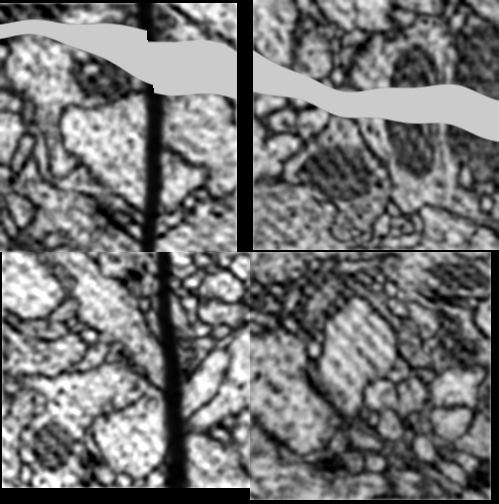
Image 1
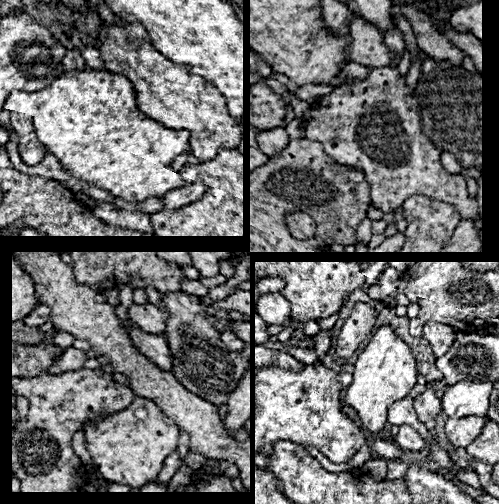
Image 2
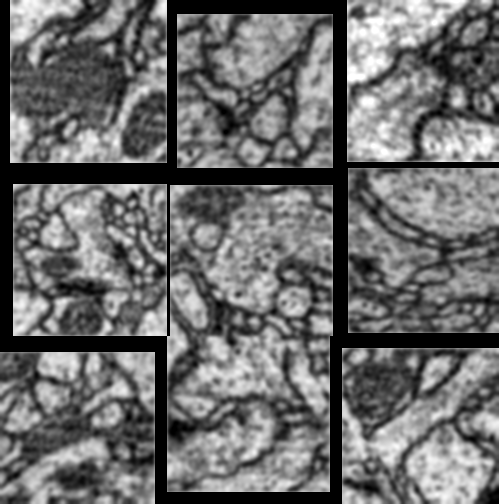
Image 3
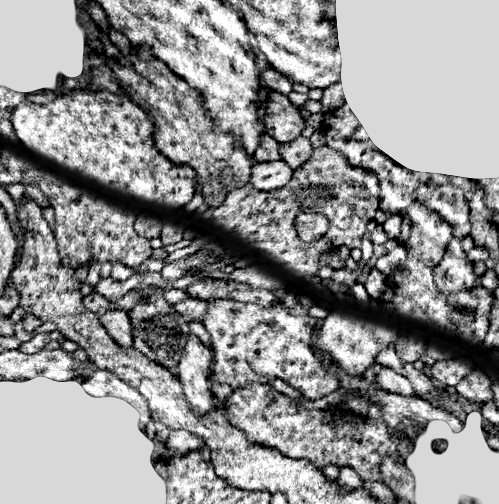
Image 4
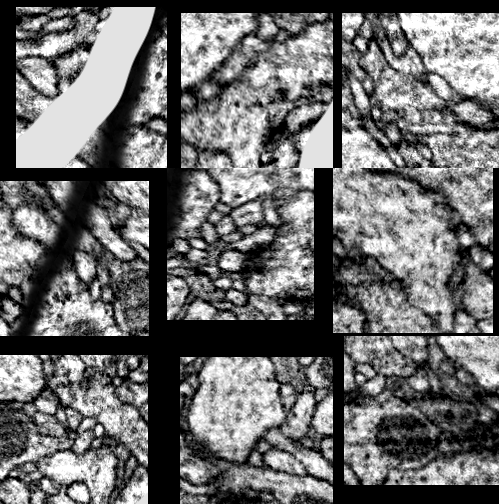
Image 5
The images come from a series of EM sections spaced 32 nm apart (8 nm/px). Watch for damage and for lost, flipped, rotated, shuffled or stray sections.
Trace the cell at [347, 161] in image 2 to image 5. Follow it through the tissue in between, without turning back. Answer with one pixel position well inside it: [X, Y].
[61, 329]

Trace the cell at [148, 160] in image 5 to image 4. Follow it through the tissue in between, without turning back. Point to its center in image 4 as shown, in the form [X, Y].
[271, 420]

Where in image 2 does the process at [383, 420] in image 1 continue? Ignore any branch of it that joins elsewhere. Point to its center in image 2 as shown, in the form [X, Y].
[409, 441]

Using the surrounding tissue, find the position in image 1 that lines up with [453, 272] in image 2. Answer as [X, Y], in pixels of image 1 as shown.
[441, 259]

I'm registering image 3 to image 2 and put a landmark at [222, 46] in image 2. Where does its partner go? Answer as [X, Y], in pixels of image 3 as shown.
[319, 80]

